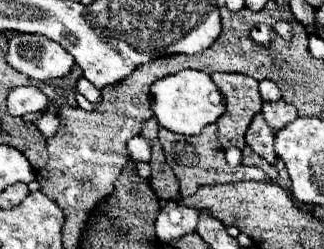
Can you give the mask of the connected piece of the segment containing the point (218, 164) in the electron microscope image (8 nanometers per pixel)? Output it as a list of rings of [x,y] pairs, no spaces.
[[[217,124],[205,126],[201,130],[201,134],[197,136],[179,136],[171,130],[159,128],[159,142],[163,146],[165,152],[165,160],[167,164],[173,168],[179,186],[181,186],[181,196],[189,198],[195,194],[195,190],[199,190],[201,186],[215,186],[215,184],[233,184],[233,182],[247,182],[247,180],[255,180],[255,182],[265,182],[265,184],[273,184],[271,178],[267,178],[267,174],[259,168],[251,168],[251,166],[237,166],[231,168],[225,160],[225,150],[217,140]]]

